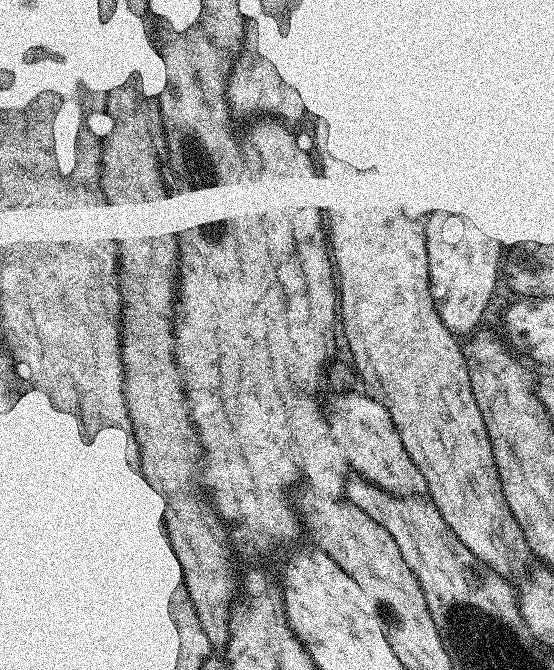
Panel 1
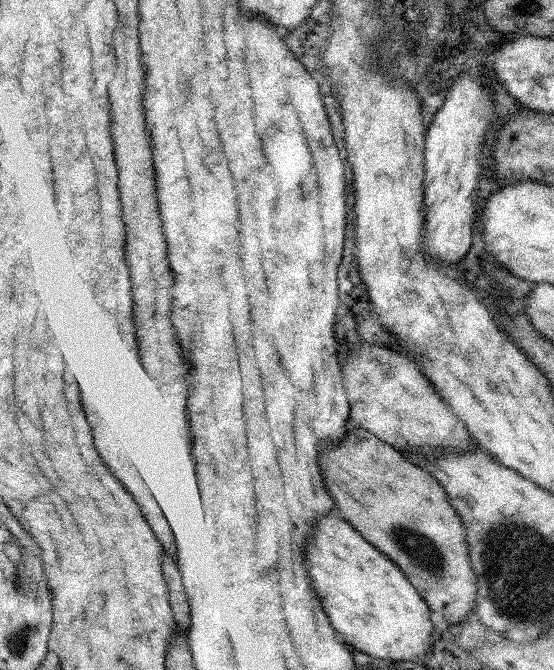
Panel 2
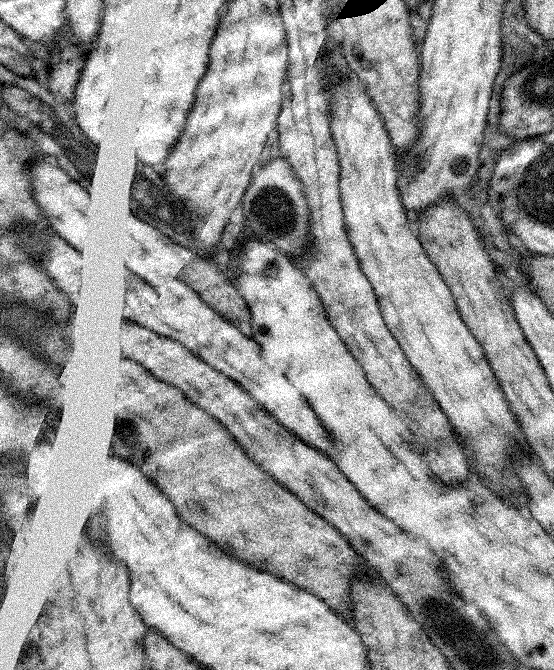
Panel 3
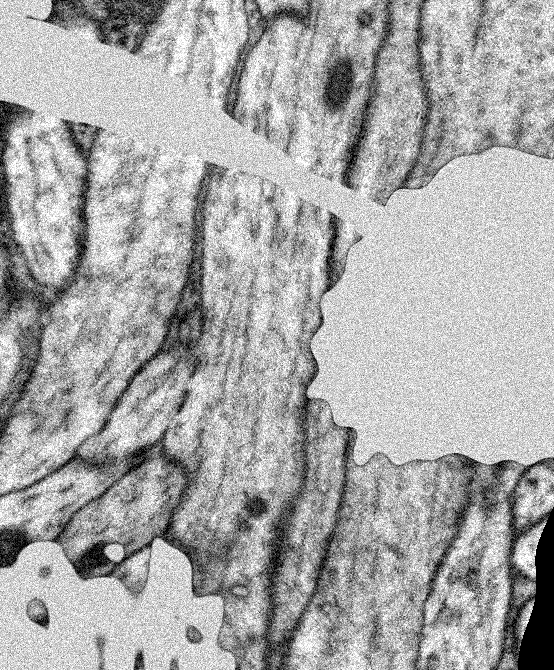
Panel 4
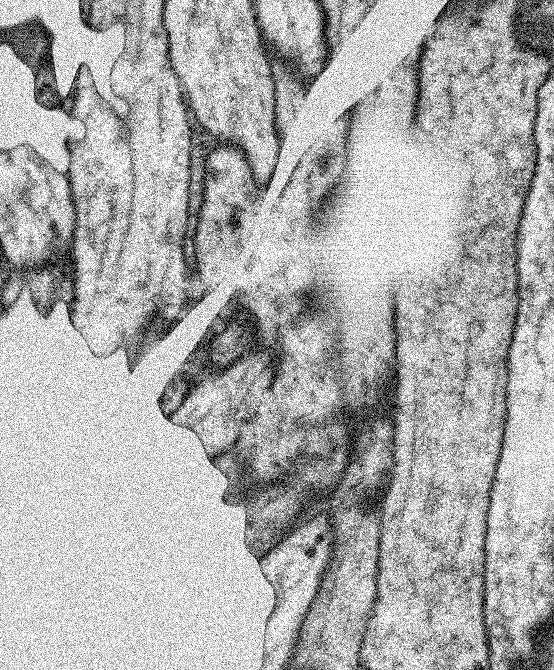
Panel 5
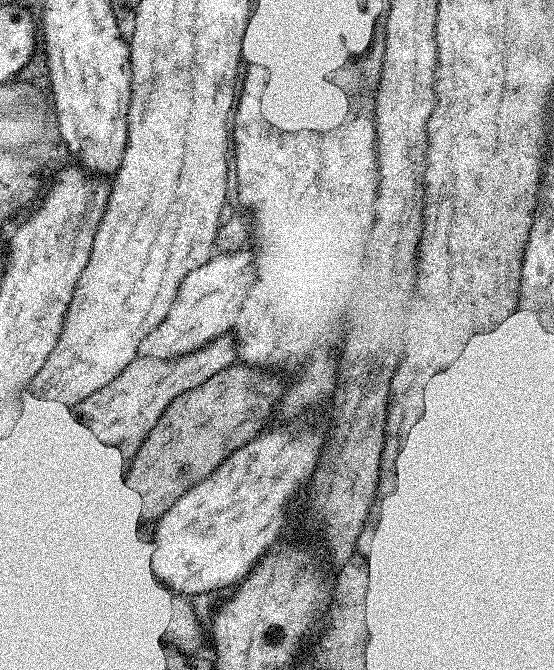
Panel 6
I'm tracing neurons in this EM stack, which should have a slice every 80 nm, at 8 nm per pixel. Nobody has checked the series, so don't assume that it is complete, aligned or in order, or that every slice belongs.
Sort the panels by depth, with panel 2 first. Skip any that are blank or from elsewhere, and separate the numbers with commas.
2, 4, 1, 6, 5, 3

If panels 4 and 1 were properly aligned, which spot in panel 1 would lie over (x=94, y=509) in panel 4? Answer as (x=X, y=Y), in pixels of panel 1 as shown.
(x=405, y=573)

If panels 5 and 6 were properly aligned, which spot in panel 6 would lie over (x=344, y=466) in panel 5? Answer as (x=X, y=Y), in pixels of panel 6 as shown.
(x=348, y=340)

